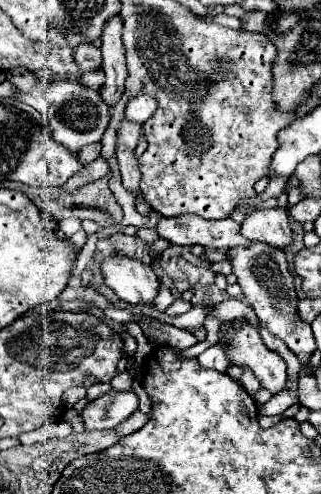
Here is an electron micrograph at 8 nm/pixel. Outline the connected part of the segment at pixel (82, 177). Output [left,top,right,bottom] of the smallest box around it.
[63,155,109,191]

